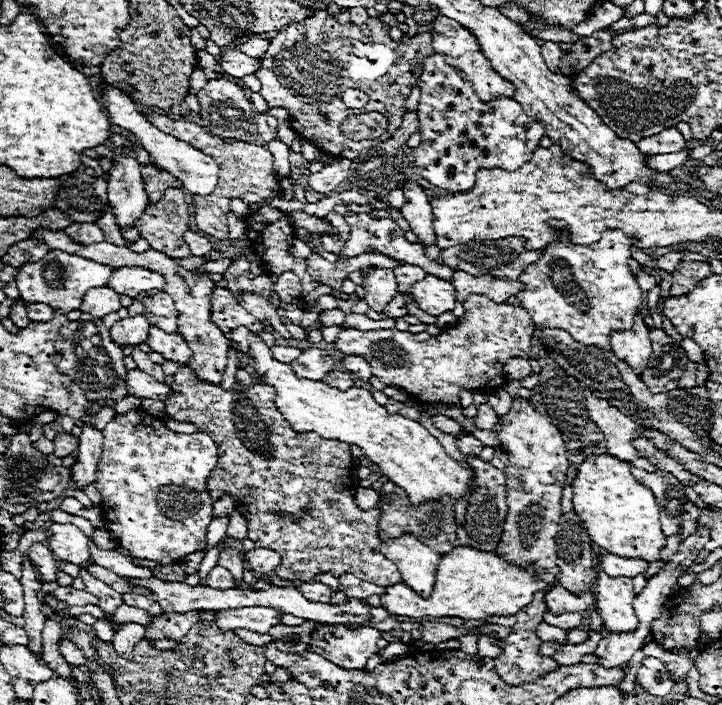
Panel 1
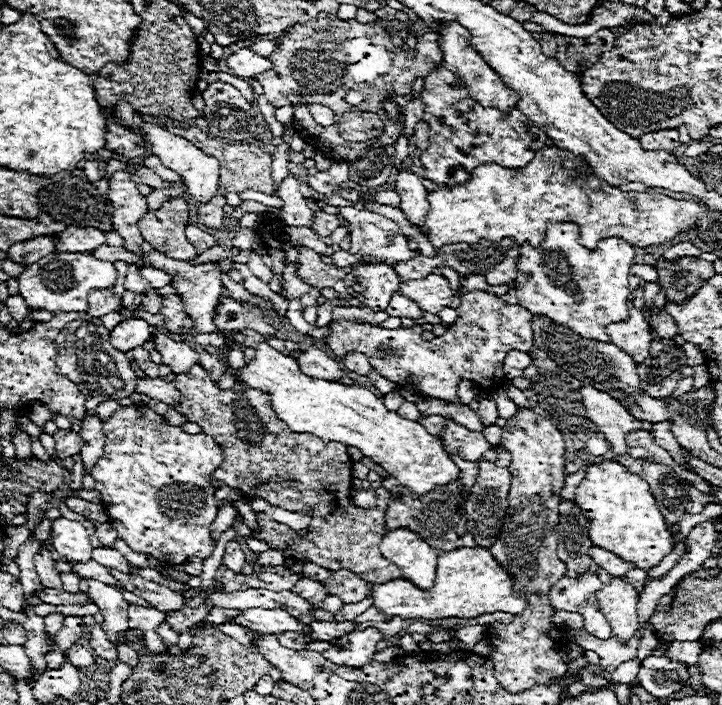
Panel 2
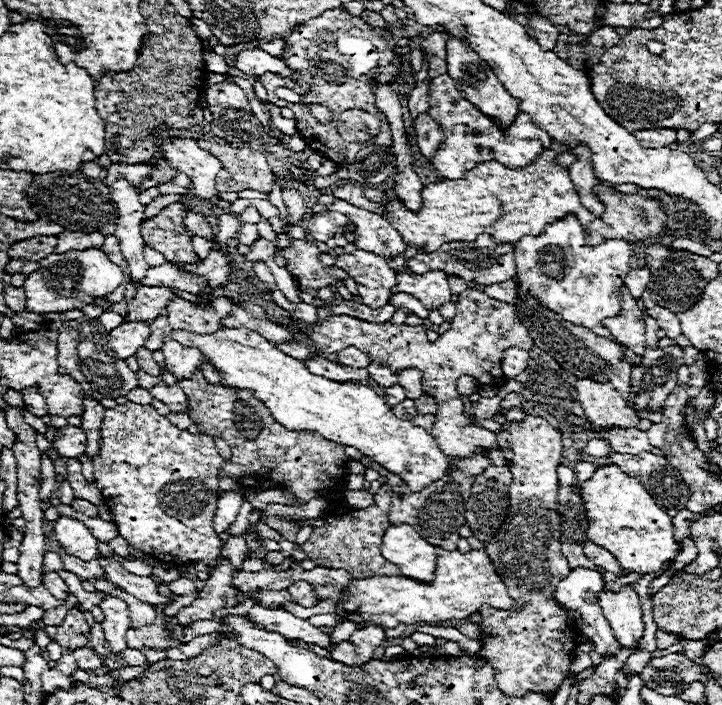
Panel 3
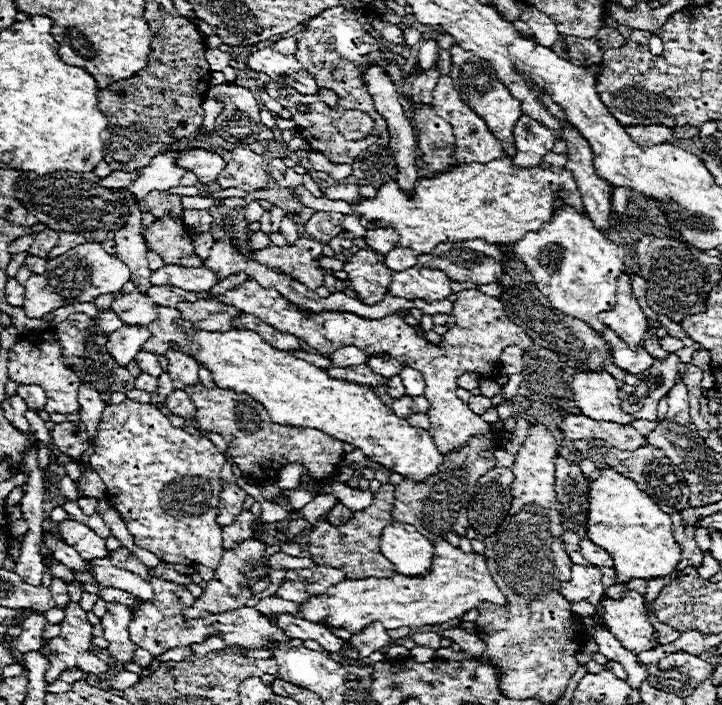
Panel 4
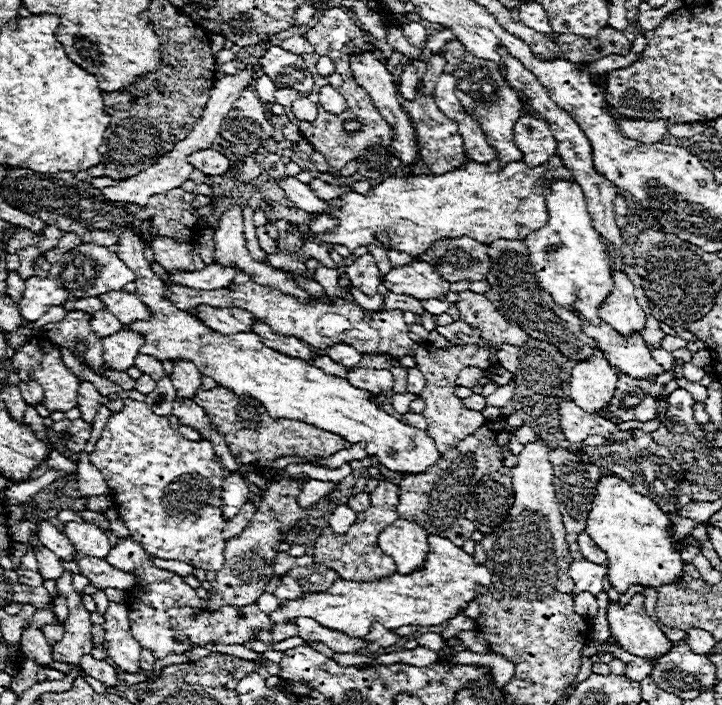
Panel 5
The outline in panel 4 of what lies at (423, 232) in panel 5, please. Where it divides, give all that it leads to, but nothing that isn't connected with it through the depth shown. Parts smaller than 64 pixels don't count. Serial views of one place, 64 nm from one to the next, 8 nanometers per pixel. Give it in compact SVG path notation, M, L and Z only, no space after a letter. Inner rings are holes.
M548 152L534 168L510 166L504 160L492 160L486 164L468 164L452 172L438 174L436 178L420 178L414 196L406 196L400 186L390 180L378 196L366 198L362 204L352 204L356 216L346 216L342 228L348 238L342 240L344 248L352 246L352 238L362 238L366 228L358 216L378 220L392 226L400 234L400 248L412 248L416 254L430 254L442 242L464 242L484 238L492 244L514 244L528 232L538 232L552 220L556 202L586 214L580 194L576 190L570 170L566 170L568 158L564 154Z

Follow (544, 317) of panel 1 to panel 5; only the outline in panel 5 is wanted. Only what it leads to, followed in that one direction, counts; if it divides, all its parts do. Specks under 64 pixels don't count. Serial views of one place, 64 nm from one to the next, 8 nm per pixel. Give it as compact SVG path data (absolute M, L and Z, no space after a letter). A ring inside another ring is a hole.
M546 182L546 202L550 214L548 222L522 240L528 248L528 262L534 268L538 284L558 306L578 312L590 324L600 324L596 312L608 300L614 288L610 248L594 230L582 190L576 182Z

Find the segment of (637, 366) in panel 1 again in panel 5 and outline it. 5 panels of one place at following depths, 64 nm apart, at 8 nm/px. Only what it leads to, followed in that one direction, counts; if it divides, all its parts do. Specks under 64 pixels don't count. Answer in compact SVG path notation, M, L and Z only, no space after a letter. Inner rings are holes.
M622 272L612 274L612 280L614 280L614 290L608 302L598 310L598 318L614 326L614 330L624 334L624 338L640 334L646 324L646 314L636 302L632 282Z

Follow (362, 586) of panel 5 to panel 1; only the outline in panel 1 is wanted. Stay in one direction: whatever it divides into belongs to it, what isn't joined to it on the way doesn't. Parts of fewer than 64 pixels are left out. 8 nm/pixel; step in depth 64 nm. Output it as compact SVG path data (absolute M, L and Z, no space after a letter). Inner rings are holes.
M458 546L440 558L436 584L430 598L420 598L414 590L400 582L386 588L382 594L382 604L390 614L408 618L456 616L464 620L484 620L490 616L516 616L530 604L536 592L548 592L552 586L554 584L536 580L532 566L520 568L496 552L480 552L468 546Z

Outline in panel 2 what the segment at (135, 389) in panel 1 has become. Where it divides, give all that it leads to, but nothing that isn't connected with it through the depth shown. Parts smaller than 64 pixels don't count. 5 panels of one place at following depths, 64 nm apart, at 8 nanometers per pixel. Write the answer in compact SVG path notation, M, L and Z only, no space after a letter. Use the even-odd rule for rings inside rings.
M136 378L136 390L138 394L146 394L148 398L154 398L158 402L166 402L168 406L174 406L178 402L178 390L172 386L172 382L166 382L162 378Z

